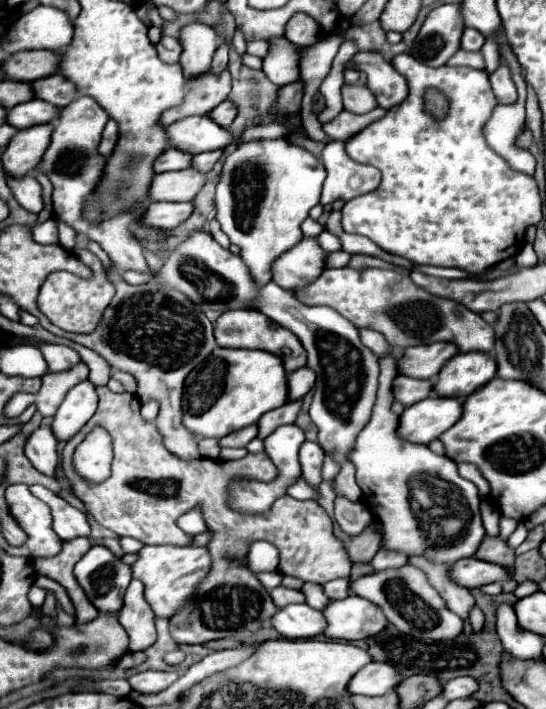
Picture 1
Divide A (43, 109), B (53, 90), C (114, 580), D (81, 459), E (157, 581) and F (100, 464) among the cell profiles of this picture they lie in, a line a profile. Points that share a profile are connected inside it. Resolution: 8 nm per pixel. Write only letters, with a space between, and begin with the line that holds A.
A
B
C
D F
E

